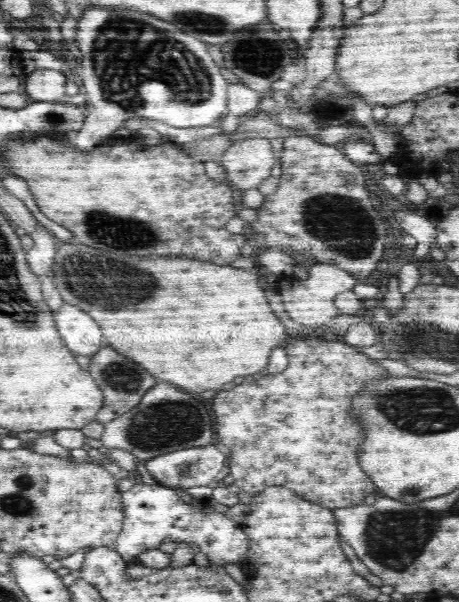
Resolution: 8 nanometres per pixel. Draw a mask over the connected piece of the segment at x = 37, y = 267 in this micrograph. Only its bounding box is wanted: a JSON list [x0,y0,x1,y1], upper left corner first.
[25,224,60,278]

